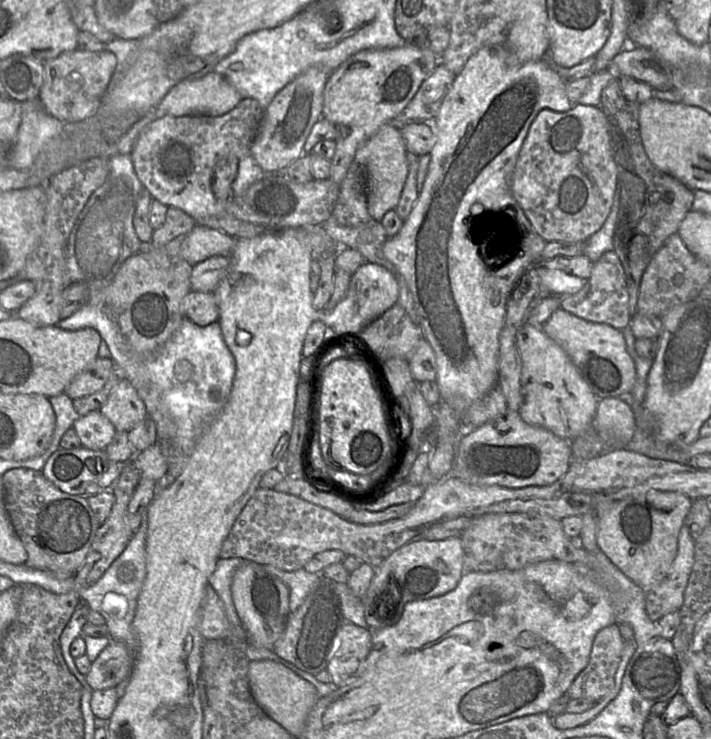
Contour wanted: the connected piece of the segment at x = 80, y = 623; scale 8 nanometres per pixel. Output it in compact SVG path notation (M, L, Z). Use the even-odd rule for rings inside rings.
M81 604L79 608L75 609L59 638L63 659L69 671L79 681L82 688L85 688L84 685L87 685L86 678L77 670L74 658L69 653L69 647L74 639L81 636L82 628L87 623L90 610L87 604Z

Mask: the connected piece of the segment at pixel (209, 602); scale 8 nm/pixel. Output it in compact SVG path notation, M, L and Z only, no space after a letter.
M222 558L218 559L215 569L209 578L206 588L206 595L203 602L203 612L200 619L199 631L204 640L222 638L234 647L242 650L250 661L254 660L275 660L283 665L284 659L280 658L271 649L256 648L250 645L246 639L246 632L239 619L234 607L231 584L237 568L247 560L241 558Z

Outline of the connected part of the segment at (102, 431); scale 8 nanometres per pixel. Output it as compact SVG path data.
M99 410L79 416L72 428L80 440L81 447L94 451L104 450L116 432L112 423Z

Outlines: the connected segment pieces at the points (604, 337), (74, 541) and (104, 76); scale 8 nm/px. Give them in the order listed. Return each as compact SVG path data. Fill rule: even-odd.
M562 307L541 325L542 330L559 344L598 399L630 393L636 381L636 368L627 351L622 330L604 323L594 323Z
M11 469L2 475L2 480L6 511L28 554L25 564L47 571L58 579L74 576L100 525L86 498L62 492L41 471L32 469Z
M77 48L44 61L44 82L39 95L44 110L63 123L75 123L95 115L114 74L116 60L106 49L91 52Z

